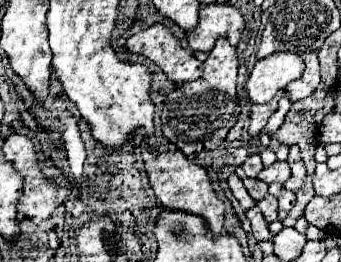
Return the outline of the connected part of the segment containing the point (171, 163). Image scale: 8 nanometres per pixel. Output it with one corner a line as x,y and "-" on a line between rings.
142,145
140,149
142,149
142,159
146,165
150,185
154,189
156,197
160,199
162,207
182,209
188,213
202,215
208,221
210,231
218,237
222,233
222,225
224,225
224,203
214,193
208,171
204,167
192,163
180,149
176,149
176,151
154,151
146,145

